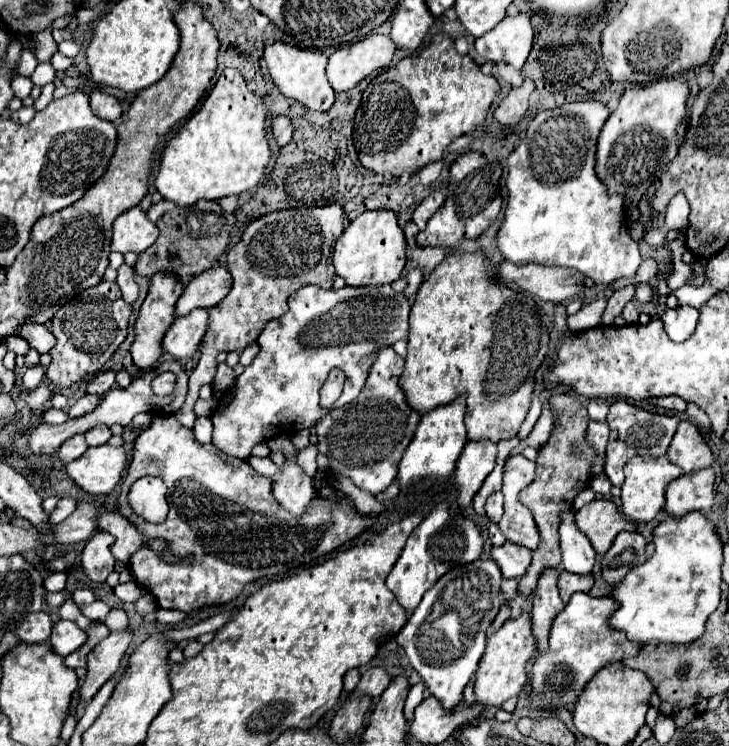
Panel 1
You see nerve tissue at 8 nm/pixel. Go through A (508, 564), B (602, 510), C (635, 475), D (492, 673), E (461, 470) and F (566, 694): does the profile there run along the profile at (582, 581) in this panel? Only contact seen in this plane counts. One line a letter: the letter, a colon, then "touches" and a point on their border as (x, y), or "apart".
A: apart
B: apart
C: apart
D: apart
E: apart
F: touches (574, 593)

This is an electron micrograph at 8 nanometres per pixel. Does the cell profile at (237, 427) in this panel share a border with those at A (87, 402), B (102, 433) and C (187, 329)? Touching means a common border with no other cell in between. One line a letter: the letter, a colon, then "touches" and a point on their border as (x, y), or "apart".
A: apart
B: apart
C: apart

